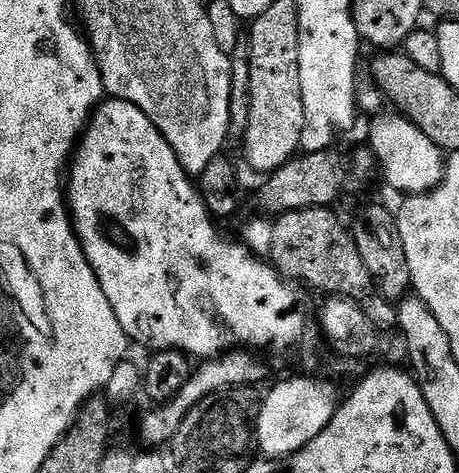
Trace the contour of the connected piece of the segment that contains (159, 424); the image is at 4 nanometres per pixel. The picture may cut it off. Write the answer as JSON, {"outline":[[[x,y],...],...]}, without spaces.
{"outline":[[[229,353],[221,355],[219,359],[210,359],[201,362],[193,370],[190,381],[186,381],[184,388],[170,400],[169,403],[161,403],[153,406],[140,419],[140,439],[152,449],[160,449],[160,446],[171,444],[173,437],[178,433],[182,421],[207,395],[215,391],[227,391],[229,387],[247,387],[256,385],[256,382],[264,375],[264,367],[255,359],[252,353]]]}

